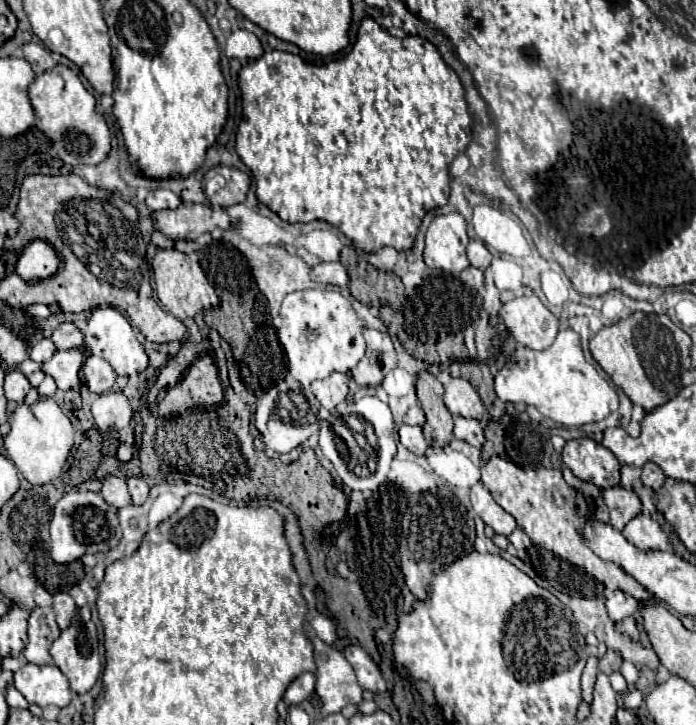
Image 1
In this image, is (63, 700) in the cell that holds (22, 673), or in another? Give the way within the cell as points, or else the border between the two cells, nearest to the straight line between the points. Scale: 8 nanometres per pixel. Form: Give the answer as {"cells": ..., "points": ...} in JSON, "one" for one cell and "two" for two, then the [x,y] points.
{"cells":"one","points":[[51,677]]}

